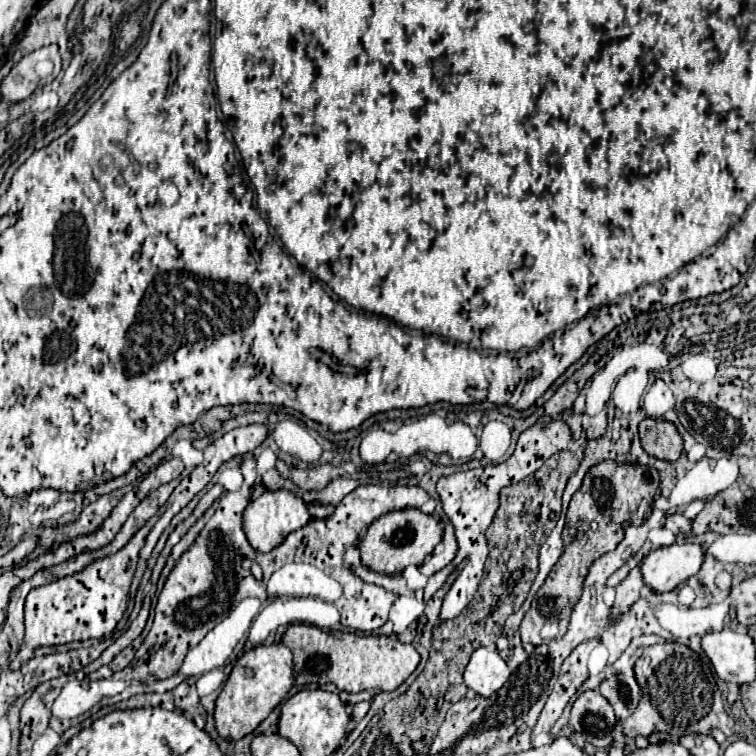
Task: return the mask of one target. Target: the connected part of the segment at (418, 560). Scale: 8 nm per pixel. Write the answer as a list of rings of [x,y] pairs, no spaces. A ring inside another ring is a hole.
[[[416,508],[388,512],[374,520],[366,536],[360,540],[358,548],[362,564],[380,574],[400,574],[406,566],[422,566],[424,558],[432,554],[434,548],[442,542],[442,534],[444,534],[442,524],[430,514],[424,514]]]

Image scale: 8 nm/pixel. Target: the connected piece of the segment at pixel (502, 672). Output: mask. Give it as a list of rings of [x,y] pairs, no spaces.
[[[478,648],[466,666],[464,682],[476,694],[488,698],[504,686],[510,674],[508,664],[500,658],[496,648]]]

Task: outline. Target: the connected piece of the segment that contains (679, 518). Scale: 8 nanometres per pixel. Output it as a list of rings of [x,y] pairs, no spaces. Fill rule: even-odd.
[[[670,514],[666,518],[666,528],[670,532],[674,532],[676,536],[686,536],[692,530],[692,522],[688,518],[684,518],[682,514]]]

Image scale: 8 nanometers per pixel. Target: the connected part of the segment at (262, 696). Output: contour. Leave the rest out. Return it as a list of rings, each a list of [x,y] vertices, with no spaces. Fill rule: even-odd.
[[[284,644],[256,646],[248,650],[232,668],[216,700],[214,718],[216,718],[218,734],[228,742],[236,742],[246,734],[254,732],[256,726],[264,722],[270,716],[270,712],[288,696],[292,686],[294,686],[292,652]]]

